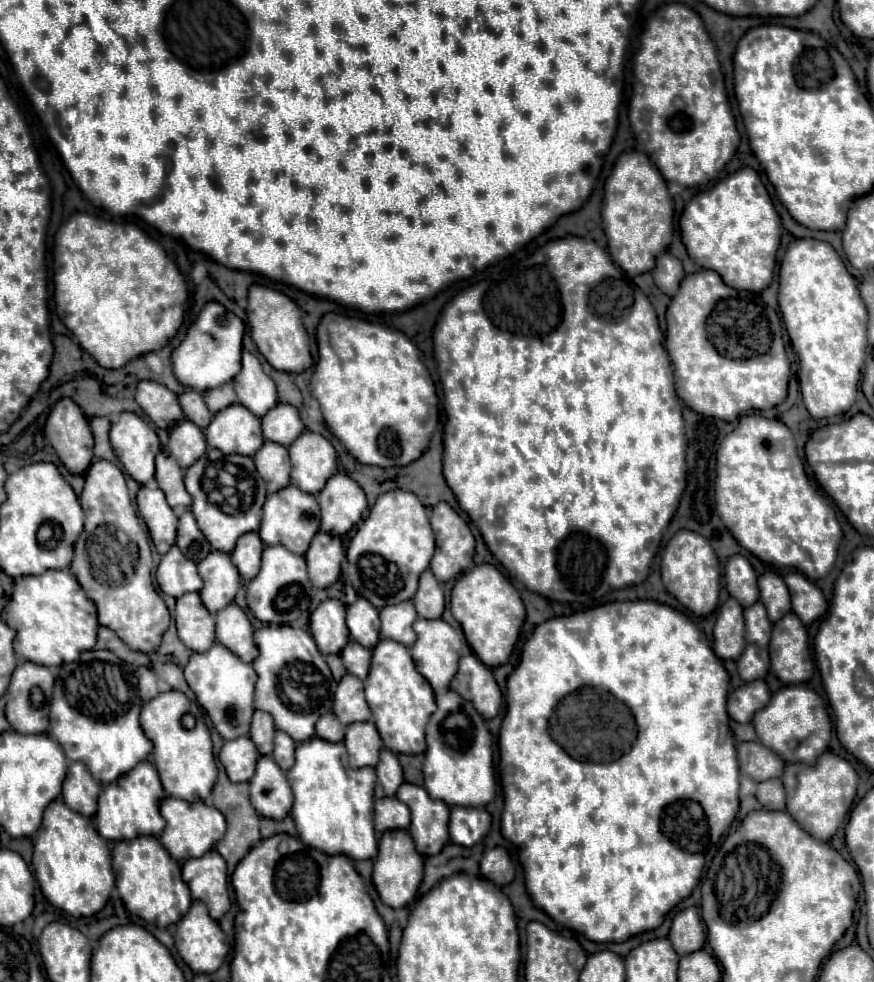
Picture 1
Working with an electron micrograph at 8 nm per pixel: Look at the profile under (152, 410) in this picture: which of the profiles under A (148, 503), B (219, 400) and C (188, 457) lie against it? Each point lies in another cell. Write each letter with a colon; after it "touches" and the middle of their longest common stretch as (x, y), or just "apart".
A: apart
B: apart
C: touches (176, 424)

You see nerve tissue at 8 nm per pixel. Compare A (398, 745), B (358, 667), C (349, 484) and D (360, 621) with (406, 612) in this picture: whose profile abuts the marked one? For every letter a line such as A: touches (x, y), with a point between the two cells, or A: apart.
A: touches (395, 641)
B: apart
C: apart
D: touches (379, 623)

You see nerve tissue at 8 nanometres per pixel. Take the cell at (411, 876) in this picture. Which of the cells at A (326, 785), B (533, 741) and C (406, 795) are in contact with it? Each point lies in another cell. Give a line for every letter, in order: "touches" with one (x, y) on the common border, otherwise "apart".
A: touches (377, 847)
B: apart
C: touches (414, 844)

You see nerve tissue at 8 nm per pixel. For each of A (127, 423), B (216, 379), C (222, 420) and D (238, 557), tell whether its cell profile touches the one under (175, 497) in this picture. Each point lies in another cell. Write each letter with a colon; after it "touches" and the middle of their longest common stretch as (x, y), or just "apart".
A: touches (154, 467)
B: apart
C: apart
D: apart

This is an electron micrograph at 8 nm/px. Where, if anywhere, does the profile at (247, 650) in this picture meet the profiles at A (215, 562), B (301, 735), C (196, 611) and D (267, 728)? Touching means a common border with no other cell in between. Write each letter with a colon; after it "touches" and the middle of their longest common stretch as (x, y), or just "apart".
A: touches (224, 607)
B: touches (254, 644)
C: touches (215, 628)
D: apart

